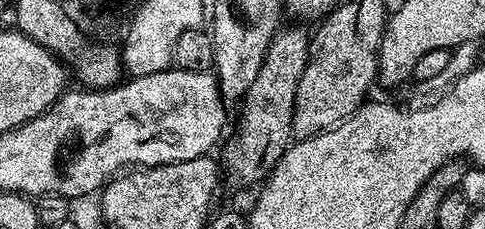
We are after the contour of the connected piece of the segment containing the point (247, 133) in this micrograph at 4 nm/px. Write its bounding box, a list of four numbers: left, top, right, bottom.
[220,25,311,187]

